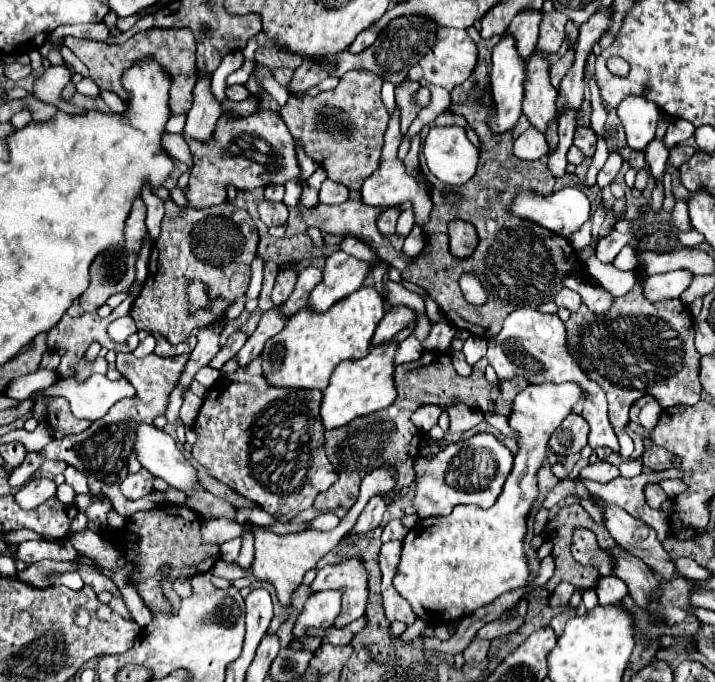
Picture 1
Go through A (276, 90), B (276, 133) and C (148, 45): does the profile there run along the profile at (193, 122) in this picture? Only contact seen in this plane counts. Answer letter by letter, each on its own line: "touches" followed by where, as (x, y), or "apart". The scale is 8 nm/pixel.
A: apart
B: touches (212, 135)
C: touches (192, 95)

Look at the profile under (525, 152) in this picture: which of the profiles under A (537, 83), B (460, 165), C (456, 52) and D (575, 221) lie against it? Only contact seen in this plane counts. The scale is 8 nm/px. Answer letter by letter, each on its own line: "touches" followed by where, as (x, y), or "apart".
A: touches (537, 130)
B: apart
C: apart
D: apart

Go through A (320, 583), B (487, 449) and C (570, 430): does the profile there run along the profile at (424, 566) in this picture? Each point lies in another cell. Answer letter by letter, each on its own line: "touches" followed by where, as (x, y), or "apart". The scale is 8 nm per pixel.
A: apart
B: touches (475, 504)
C: touches (555, 429)

